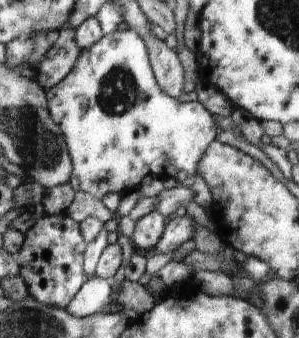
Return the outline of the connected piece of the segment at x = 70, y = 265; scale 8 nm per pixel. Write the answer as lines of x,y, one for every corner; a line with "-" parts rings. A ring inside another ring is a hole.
68,214
38,216
38,220
25,232
25,239
16,262
20,266
19,275
24,279
28,292
36,301
57,309
66,309
76,296
80,287
86,282
83,271
83,252
87,242
82,238
80,225

